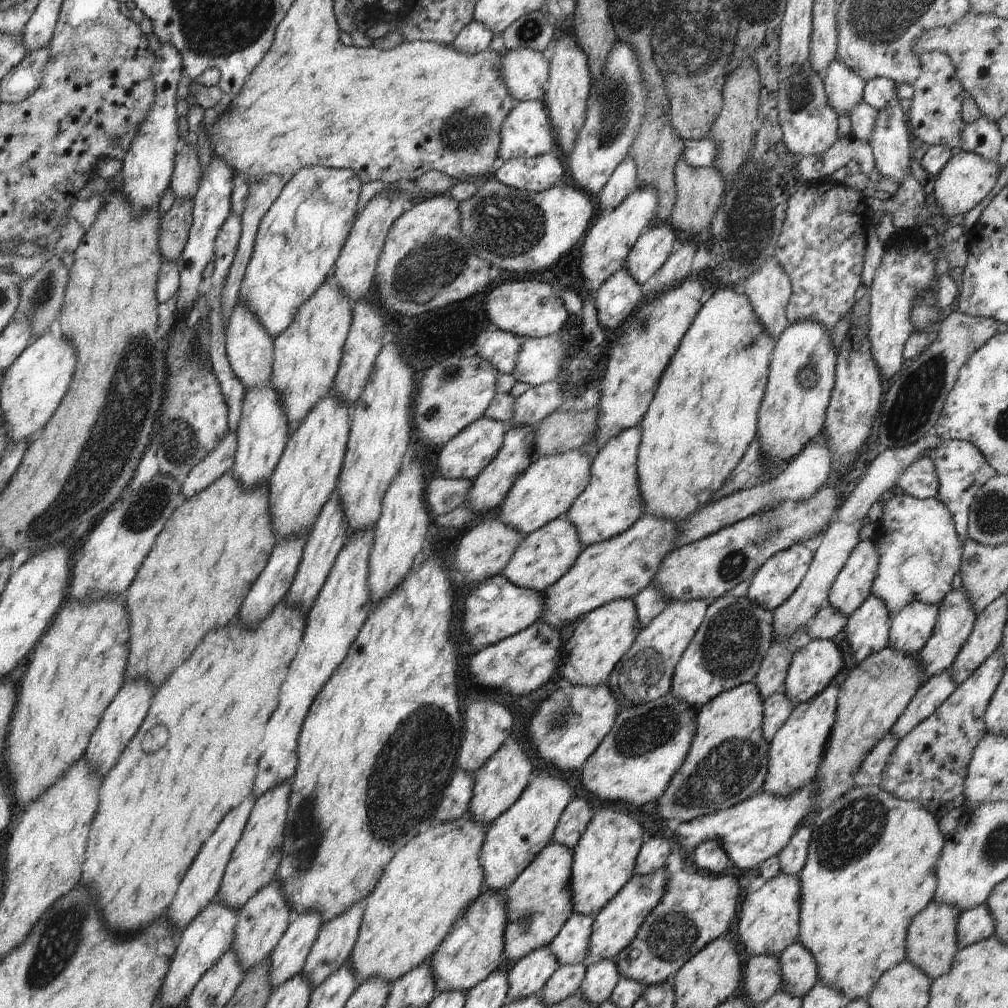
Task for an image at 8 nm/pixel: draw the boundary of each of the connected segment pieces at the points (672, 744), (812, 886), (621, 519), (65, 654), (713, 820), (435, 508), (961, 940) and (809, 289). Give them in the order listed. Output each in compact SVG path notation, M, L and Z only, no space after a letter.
M671 692L640 706L623 707L612 730L581 766L584 788L609 804L628 802L644 806L658 800L688 754L698 713Z
M863 785L850 789L829 807L819 811L811 827L811 842L807 850L807 861L798 876L801 886L801 911L798 942L814 955L818 967L818 982L838 989L850 1000L865 999L879 978L891 968L906 960L906 935L913 918L933 901L937 887L935 864L944 846L945 839L938 828L938 820L929 810L916 801L905 801L886 792L880 785Z
M638 425L626 428L618 436L610 438L592 460L588 486L564 514L576 527L584 547L626 532L644 514L636 466L641 439Z
M103 597L99 601L94 603L80 604L79 602L68 602L64 604L64 608L60 608L59 612L53 617L50 627L46 630L40 641L35 646L35 649L31 654L32 660L30 660L30 666L24 674L24 682L22 682L22 688L18 690L16 706L14 706L13 719L10 722L9 734L8 734L8 748L3 755L3 768L12 776L12 789L13 798L15 799L14 812L21 812L21 810L30 805L30 802L34 802L40 794L44 794L54 782L58 782L58 778L62 778L66 774L66 770L73 764L76 764L85 753L87 749L91 734L98 726L102 714L108 705L114 700L114 697L118 694L118 691L124 685L124 675L126 670L126 663L129 655L129 616L125 609L123 597Z
M814 782L808 783L799 791L796 791L789 797L776 797L770 793L758 792L756 795L731 806L730 808L719 810L718 812L701 816L687 823L680 823L678 828L674 830L675 840L680 844L676 844L676 848L680 846L680 850L688 850L686 854L691 855L693 850L702 842L707 840L716 841L728 855L729 860L734 862L740 870L750 870L756 868L760 862L768 860L768 858L776 856L792 838L793 831L796 826L808 812L816 810L815 804L815 784Z
M438 477L430 480L425 486L424 500L435 517L456 510L465 502L465 494L471 487L471 482L466 479L445 479Z
M987 906L962 911L957 920L957 943L959 950L986 940L995 934L995 922Z
M831 180L799 184L789 197L773 255L790 278L792 294L786 306L789 324L804 318L818 320L832 335L836 324L854 307L854 295L862 284L866 260L869 205L872 203L862 191Z

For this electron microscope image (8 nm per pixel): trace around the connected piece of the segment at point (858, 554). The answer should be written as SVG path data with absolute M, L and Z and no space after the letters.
M873 539L859 542L830 587L827 604L847 618L871 595L877 575L878 551Z

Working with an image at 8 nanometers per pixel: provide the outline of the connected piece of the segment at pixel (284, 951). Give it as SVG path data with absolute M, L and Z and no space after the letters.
M317 911L294 915L269 956L269 981L273 989L301 974L321 924L321 916Z

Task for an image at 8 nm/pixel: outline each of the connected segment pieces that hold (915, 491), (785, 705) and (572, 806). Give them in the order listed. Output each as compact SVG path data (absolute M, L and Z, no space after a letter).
M930 456L916 459L907 466L896 482L904 493L919 499L936 497L938 494L938 475Z
M783 688L763 702L763 737L770 742L780 727L786 722L793 709L793 704L783 693Z
M574 796L564 809L554 829L551 842L565 846L572 852L588 823L592 820L593 814L586 800Z

